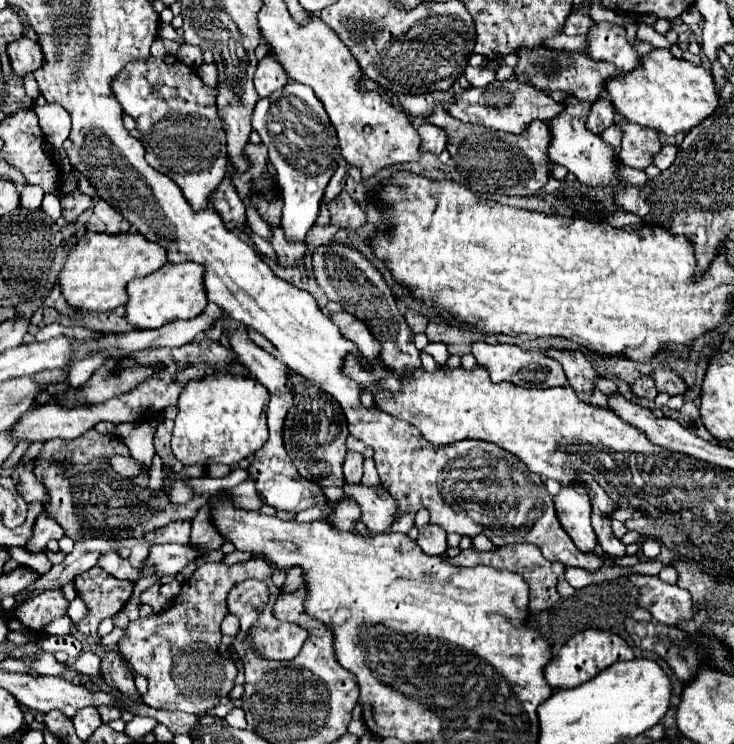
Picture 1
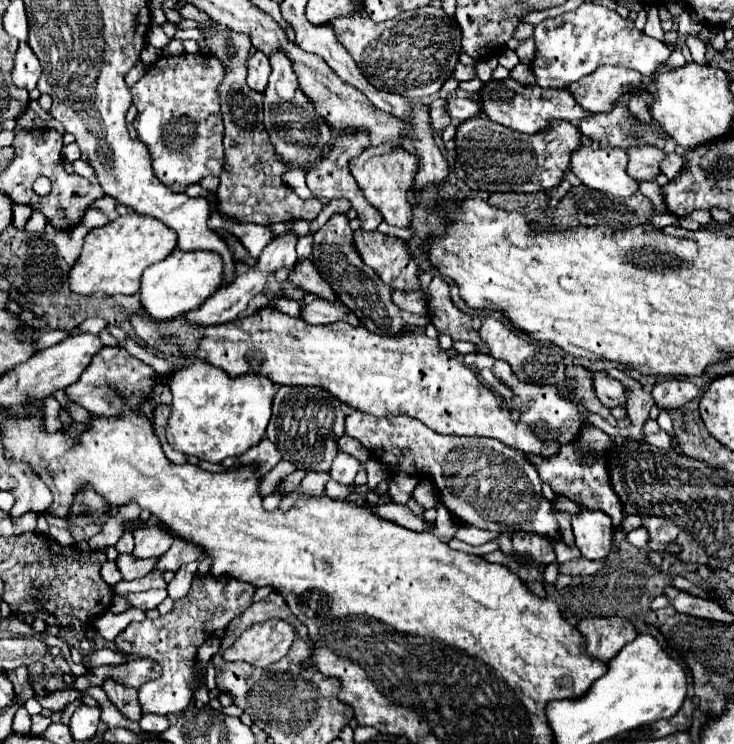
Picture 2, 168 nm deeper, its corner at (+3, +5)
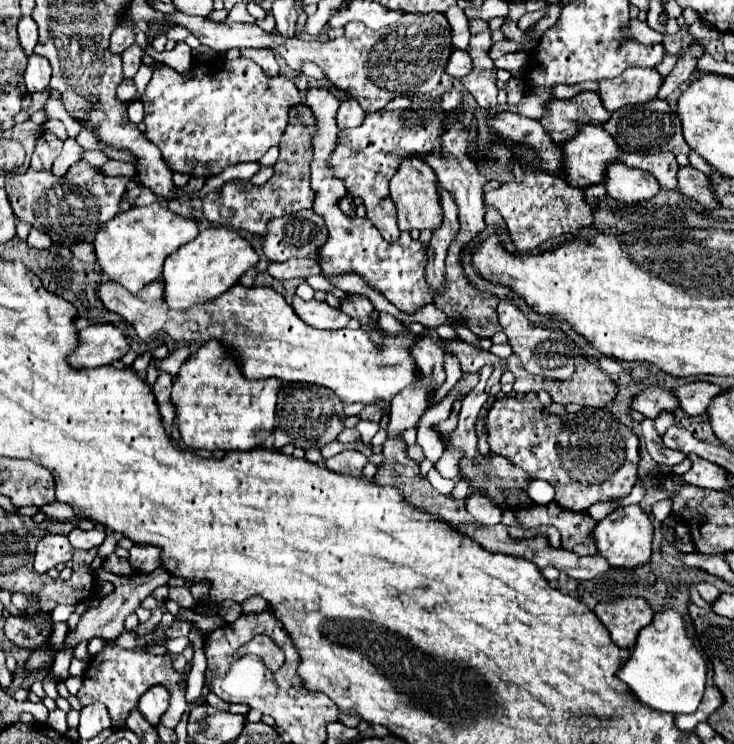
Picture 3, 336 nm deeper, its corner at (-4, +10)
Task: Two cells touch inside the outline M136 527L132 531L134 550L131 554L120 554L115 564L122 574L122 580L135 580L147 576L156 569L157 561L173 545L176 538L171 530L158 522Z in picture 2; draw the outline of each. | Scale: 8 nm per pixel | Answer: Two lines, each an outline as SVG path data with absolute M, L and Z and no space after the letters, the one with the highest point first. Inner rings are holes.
M156 521L154 522L155 526L151 526L151 524L136 527L132 531L134 538L134 550L132 553L136 558L159 559L173 545L176 537L171 533L171 530Z
M133 553L120 554L115 560L115 564L122 574L122 580L135 580L147 576L152 570L156 569L157 558L140 559Z

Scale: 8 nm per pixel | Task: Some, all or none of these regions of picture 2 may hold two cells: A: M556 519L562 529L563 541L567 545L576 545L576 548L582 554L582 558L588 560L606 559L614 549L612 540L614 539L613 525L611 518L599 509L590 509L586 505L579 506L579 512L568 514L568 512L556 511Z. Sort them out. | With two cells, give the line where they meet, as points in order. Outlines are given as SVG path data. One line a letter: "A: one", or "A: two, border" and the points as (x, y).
A: two, border (571, 515), (570, 524), (573, 543)

